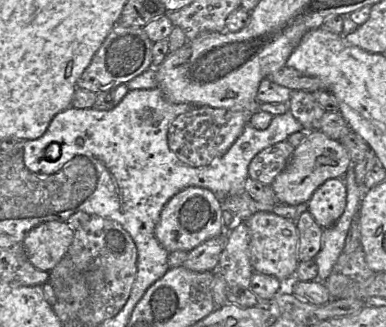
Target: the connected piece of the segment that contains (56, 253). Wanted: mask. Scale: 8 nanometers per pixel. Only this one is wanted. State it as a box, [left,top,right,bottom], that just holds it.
[23,221,74,271]

